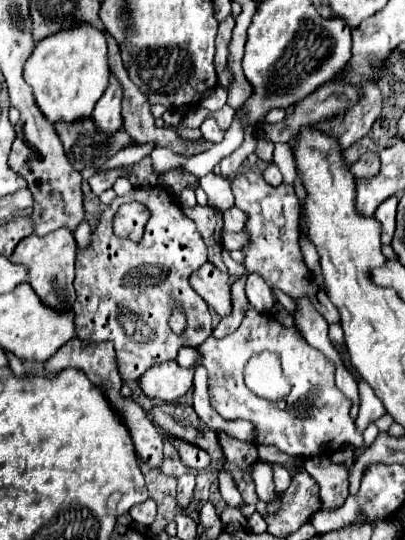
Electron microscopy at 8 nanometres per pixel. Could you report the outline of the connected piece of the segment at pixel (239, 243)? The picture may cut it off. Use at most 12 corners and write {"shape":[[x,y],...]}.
{"shape":[[223,233],[227,249],[243,249],[249,236],[241,233]]}

